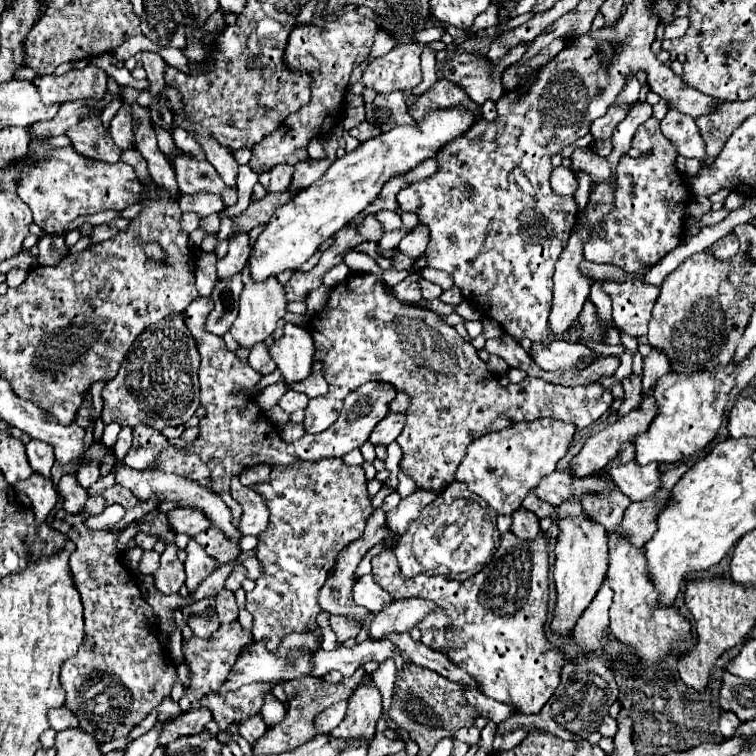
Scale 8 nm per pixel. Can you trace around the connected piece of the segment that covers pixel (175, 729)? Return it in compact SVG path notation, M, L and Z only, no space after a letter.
M206 707L200 709L192 709L186 715L174 719L172 723L168 723L160 735L160 745L166 747L170 741L178 739L180 735L196 735L200 733L206 723L210 723L214 717L210 715L210 711L206 711Z

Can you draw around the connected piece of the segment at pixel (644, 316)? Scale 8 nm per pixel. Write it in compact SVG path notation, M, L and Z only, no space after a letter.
M632 279L626 283L602 283L602 287L608 295L612 295L612 319L616 327L630 337L646 335L660 287L648 285L642 279Z

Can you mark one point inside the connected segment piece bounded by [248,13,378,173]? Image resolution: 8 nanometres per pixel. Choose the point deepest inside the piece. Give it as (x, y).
(330, 53)

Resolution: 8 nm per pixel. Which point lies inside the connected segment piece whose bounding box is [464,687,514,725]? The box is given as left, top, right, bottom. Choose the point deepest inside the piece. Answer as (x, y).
(494, 710)

